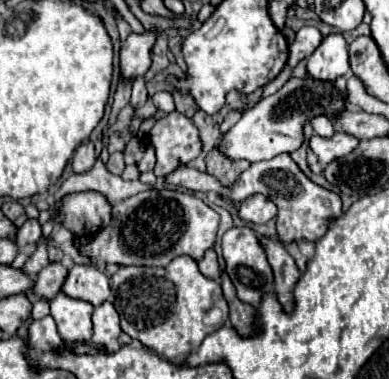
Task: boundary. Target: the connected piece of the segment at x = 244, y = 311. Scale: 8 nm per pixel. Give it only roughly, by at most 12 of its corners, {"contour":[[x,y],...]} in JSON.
{"contour":[[221,274],[229,320],[241,336],[255,332],[255,308],[237,298],[229,276]]}

